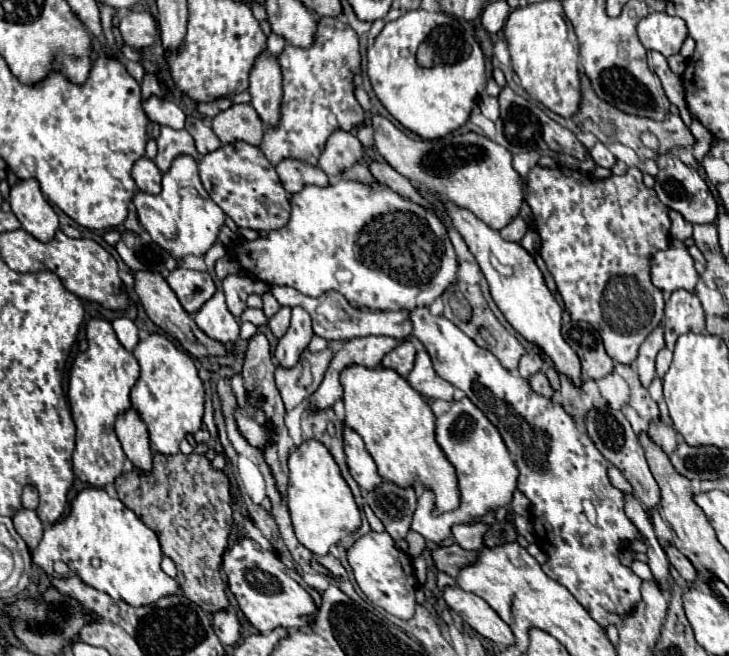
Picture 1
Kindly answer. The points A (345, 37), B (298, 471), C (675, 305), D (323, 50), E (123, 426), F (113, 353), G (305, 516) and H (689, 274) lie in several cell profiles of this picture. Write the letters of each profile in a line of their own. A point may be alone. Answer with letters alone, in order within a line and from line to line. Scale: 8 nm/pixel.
A D
B G
C
E
F
H

